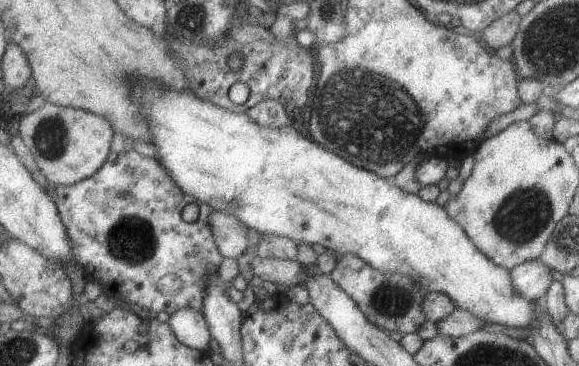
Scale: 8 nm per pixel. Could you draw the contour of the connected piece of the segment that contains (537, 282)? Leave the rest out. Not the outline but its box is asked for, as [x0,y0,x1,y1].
[509,260,552,302]

